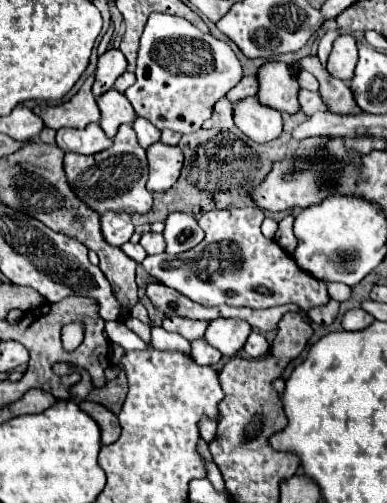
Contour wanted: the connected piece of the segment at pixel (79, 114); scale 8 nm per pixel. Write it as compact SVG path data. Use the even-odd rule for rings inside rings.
M92 74L82 88L78 90L78 94L74 98L70 98L68 102L60 104L60 106L36 106L34 112L44 120L44 124L48 128L86 128L90 122L98 122L100 120L100 110L96 104L96 98L92 96L92 82L94 82Z

